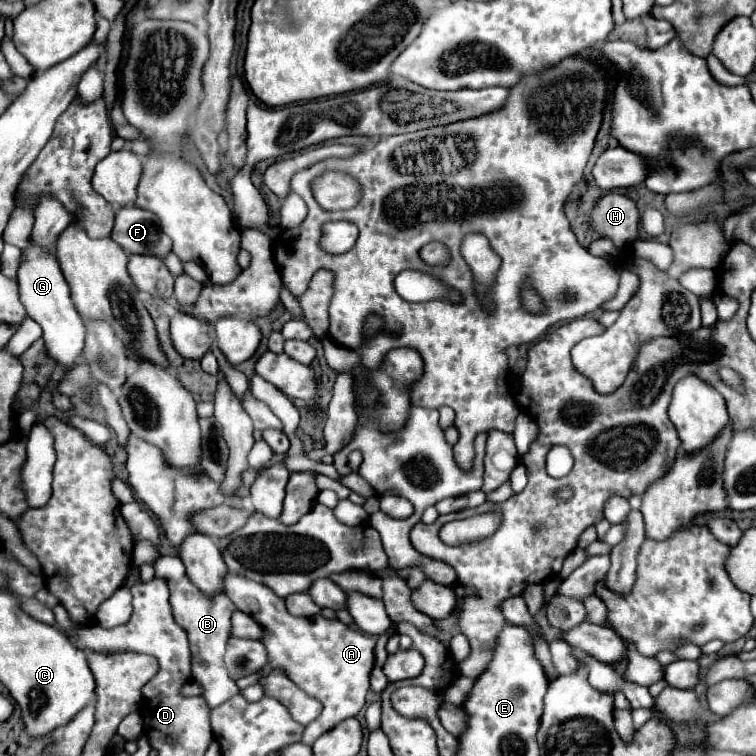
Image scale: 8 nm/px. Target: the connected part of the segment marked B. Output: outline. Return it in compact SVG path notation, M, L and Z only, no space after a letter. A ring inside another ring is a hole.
M159 556L155 564L155 576L161 576L169 582L171 612L177 624L185 628L189 648L191 648L191 680L203 688L203 698L211 708L215 708L239 692L235 680L229 678L225 668L225 648L229 642L229 628L231 628L229 618L235 612L235 606L225 594L215 598L203 596L189 582L185 574L185 566L179 556Z

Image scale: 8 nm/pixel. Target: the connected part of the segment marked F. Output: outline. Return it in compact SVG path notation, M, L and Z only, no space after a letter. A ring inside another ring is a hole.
M137 206L121 208L115 216L115 226L111 238L127 252L127 254L145 254L165 258L173 242L165 232L161 232L159 218L153 212L143 212Z

